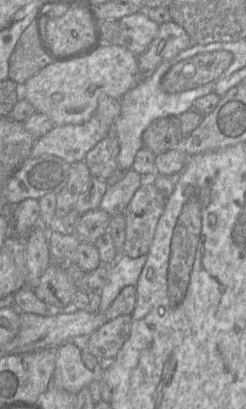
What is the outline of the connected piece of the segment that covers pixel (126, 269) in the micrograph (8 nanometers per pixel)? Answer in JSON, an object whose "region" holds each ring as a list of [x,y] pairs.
{"region":[[[121,254],[109,266],[108,283],[101,289],[99,312],[106,312],[123,288],[127,286],[136,287],[146,260],[147,255],[130,258]]]}

